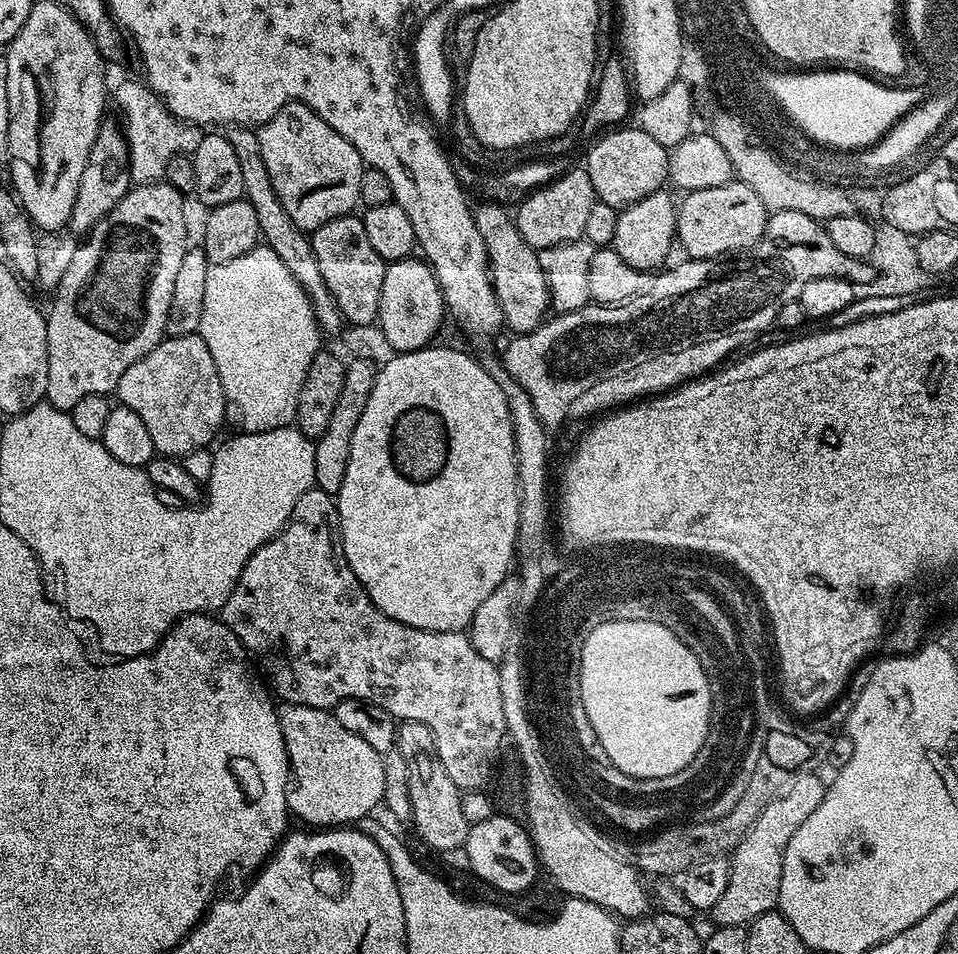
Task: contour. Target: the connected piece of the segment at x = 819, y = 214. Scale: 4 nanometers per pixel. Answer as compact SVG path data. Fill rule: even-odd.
M713 115L710 122L710 135L718 142L718 146L722 146L726 158L730 158L735 179L750 186L750 190L754 190L754 194L762 198L762 206L766 206L769 213L798 210L798 214L806 214L810 218L824 222L830 216L841 216L853 211L852 200L845 189L809 178L804 174L797 174L784 167L776 168L776 164L772 164L772 160L767 160L764 152L752 152L752 148L748 148L748 136L737 132L736 124L730 118Z

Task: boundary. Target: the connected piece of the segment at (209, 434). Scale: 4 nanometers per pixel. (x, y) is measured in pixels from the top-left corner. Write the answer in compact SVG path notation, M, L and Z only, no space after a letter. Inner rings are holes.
M199 334L161 340L150 354L138 358L122 374L114 396L146 422L146 430L150 430L150 439L161 456L183 458L196 448L211 445L216 431L226 424L222 382L214 358L210 358L210 350Z

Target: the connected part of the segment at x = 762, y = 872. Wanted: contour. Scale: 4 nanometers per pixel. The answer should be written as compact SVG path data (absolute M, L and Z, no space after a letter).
M801 777L785 792L779 792L775 802L770 801L753 822L749 831L738 842L730 859L730 882L722 898L710 910L712 924L716 926L747 926L754 918L773 911L780 903L782 886L782 862L786 858L786 846L790 838L822 802L826 791L825 781L821 778Z

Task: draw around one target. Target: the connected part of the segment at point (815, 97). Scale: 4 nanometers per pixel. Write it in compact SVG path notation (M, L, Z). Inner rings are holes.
M806 70L802 76L768 76L768 88L784 100L788 111L785 115L812 141L829 148L864 149L880 140L897 122L918 102L918 94L902 96L895 89L879 84L879 79L869 78L856 70L836 70L840 72L820 72L824 70Z

